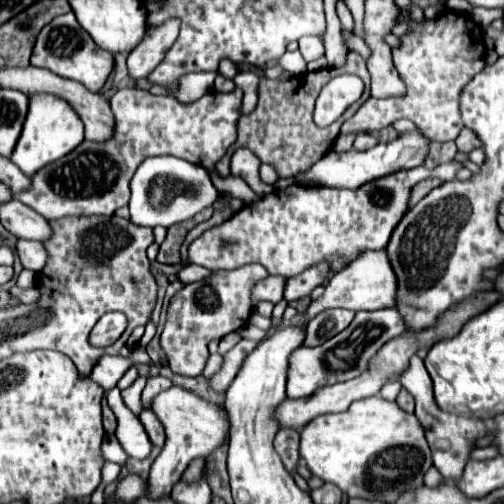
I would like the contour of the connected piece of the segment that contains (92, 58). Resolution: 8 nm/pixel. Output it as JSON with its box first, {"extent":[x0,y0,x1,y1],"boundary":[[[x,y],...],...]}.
{"extent":[30,13,114,93],"boundary":[[[64,13],[64,15],[58,15],[54,17],[38,35],[36,39],[36,45],[34,45],[34,53],[32,53],[32,59],[30,63],[34,67],[44,67],[44,69],[50,69],[52,73],[60,75],[60,77],[66,77],[66,79],[74,79],[78,83],[82,83],[88,91],[94,91],[98,93],[108,75],[112,73],[112,67],[114,67],[114,55],[112,53],[106,53],[106,49],[100,49],[94,39],[82,29],[82,25],[76,21],[74,13]]]}

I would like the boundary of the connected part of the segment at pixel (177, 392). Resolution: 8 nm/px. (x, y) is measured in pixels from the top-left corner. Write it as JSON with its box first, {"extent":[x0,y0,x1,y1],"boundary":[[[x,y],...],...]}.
{"extent":[150,385,230,499],"boundary":[[[172,385],[170,389],[158,393],[158,397],[154,397],[150,411],[154,411],[154,415],[160,419],[160,423],[164,425],[164,433],[166,433],[166,441],[164,447],[160,451],[160,455],[156,457],[156,461],[152,463],[150,469],[150,497],[152,499],[160,499],[164,495],[168,495],[172,491],[172,487],[180,481],[184,469],[188,467],[188,463],[196,457],[210,457],[212,451],[224,441],[224,437],[230,431],[230,423],[228,423],[228,413],[214,405],[208,403],[206,399]]]}

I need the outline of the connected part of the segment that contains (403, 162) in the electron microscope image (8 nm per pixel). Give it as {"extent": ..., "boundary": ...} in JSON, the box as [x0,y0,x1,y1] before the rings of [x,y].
{"extent":[295,129,430,189],"boundary":[[[416,129],[416,131],[410,131],[410,133],[402,133],[396,141],[378,143],[376,147],[372,147],[368,151],[352,149],[352,151],[346,151],[346,153],[328,153],[306,173],[296,175],[295,179],[298,183],[315,182],[330,187],[342,187],[342,189],[358,189],[362,183],[374,181],[376,177],[386,177],[386,175],[402,171],[402,169],[418,167],[428,153],[428,143],[430,143],[430,139],[426,139]]]}

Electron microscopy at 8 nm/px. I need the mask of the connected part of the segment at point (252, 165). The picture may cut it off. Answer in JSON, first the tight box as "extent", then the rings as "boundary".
{"extent":[230,149,274,195],"boundary":[[[238,149],[232,155],[230,169],[232,169],[232,175],[242,177],[258,195],[266,195],[266,193],[272,193],[274,187],[260,181],[260,177],[258,177],[260,165],[262,163],[258,161],[258,157],[254,157],[254,153],[250,153],[250,149]]]}

